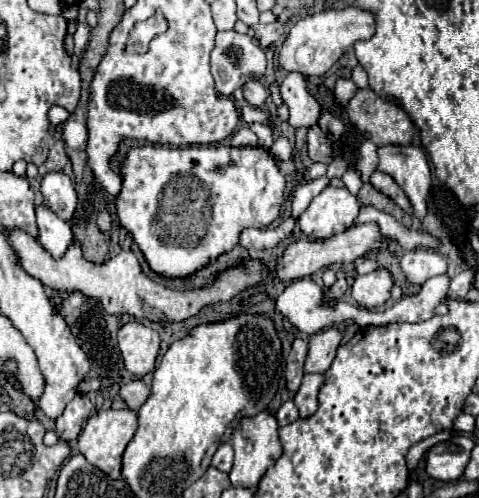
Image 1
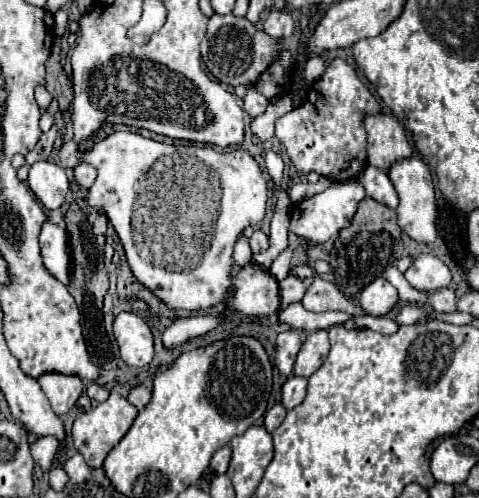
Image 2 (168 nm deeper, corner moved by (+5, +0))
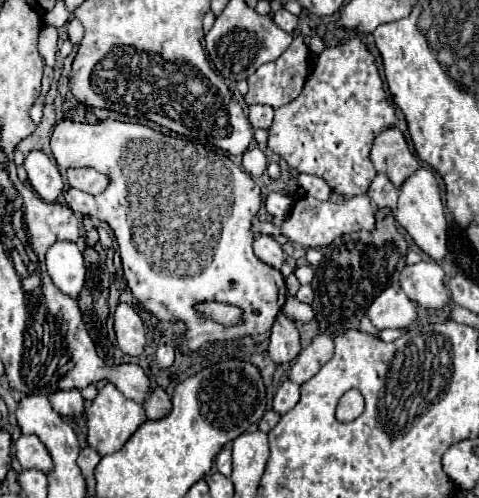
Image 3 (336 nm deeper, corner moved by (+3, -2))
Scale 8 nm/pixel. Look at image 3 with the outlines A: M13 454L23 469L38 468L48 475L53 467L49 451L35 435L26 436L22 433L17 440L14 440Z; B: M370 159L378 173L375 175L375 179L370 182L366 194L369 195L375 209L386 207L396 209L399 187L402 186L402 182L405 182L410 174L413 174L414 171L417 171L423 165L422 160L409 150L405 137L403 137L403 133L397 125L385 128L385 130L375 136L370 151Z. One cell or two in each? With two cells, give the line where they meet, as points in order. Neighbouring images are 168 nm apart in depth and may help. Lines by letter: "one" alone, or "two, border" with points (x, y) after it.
A: one
B: two, border (378, 173), (382, 173), (398, 189)

